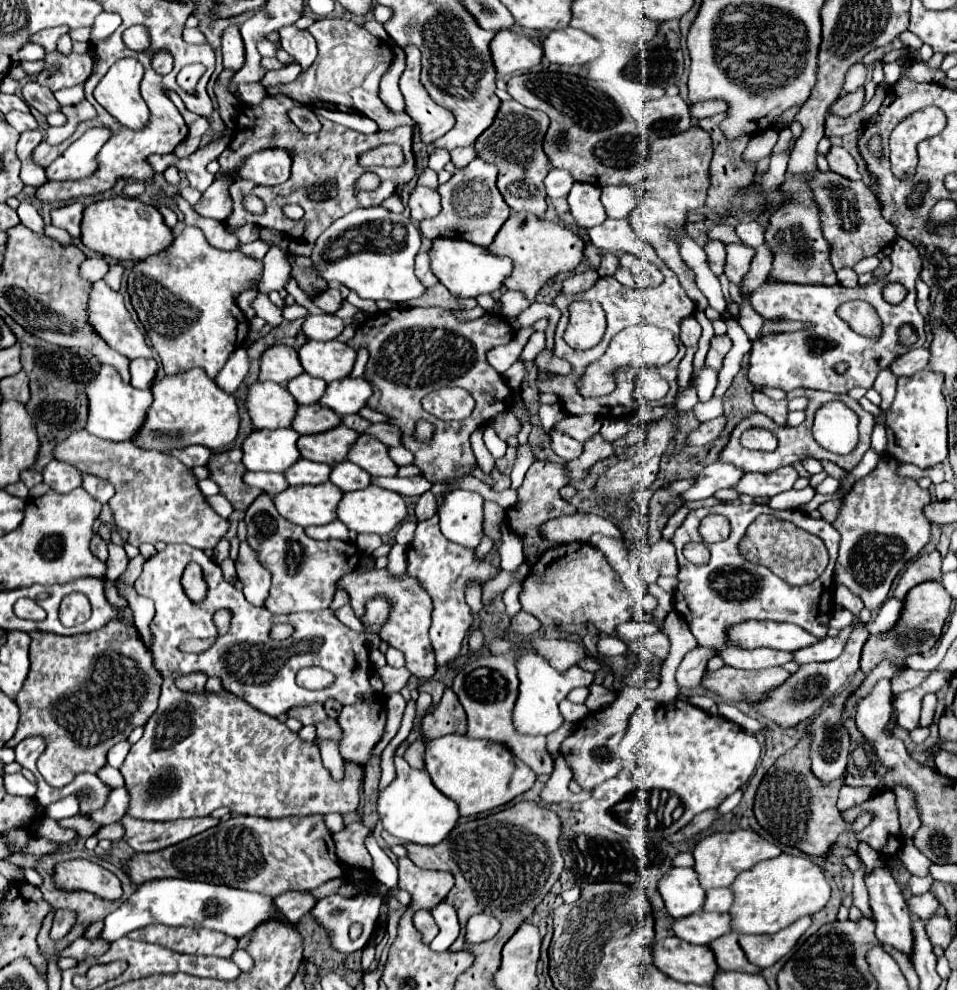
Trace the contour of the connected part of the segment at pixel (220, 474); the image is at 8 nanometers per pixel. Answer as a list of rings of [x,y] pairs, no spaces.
[[[241,449],[211,455],[207,469],[211,473],[209,477],[219,485],[221,495],[229,499],[235,511],[247,511],[249,503],[253,503],[263,493],[261,489],[245,487],[245,483],[241,483],[241,475],[245,473],[245,465],[241,463]]]

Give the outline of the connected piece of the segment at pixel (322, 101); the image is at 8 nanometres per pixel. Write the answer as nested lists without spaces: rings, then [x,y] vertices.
[[[321,19],[307,31],[317,39],[317,59],[309,69],[299,73],[293,83],[267,87],[269,95],[287,95],[297,103],[323,107],[329,111],[359,113],[373,119],[379,129],[395,129],[401,125],[413,127],[413,119],[407,113],[393,113],[379,99],[379,79],[393,63],[393,49],[389,43],[379,41],[367,29],[349,19]]]

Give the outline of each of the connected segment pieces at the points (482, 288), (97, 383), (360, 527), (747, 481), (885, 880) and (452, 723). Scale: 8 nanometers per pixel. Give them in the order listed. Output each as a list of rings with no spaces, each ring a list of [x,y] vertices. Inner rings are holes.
[[[437,239],[433,241],[431,271],[433,275],[457,297],[477,297],[481,293],[493,293],[503,285],[503,279],[511,271],[511,259],[499,257],[461,239]]]
[[[105,363],[99,367],[99,371],[85,387],[85,395],[87,395],[87,409],[89,409],[85,429],[95,437],[107,441],[129,441],[137,433],[137,427],[141,427],[143,415],[153,401],[151,391],[141,391],[135,389],[131,383],[125,383],[119,371],[113,365],[105,365]]]
[[[369,485],[343,493],[337,505],[337,519],[355,533],[389,533],[407,515],[407,505],[399,493]]]
[[[781,467],[773,473],[745,473],[731,489],[751,497],[773,497],[781,491],[793,489],[797,477],[799,475],[793,467]]]
[[[887,867],[875,869],[871,875],[865,877],[865,885],[869,889],[869,905],[873,909],[873,919],[877,925],[877,939],[881,943],[893,945],[895,949],[899,949],[901,953],[909,955],[913,953],[913,945],[915,945],[915,935],[913,935],[913,919],[909,915],[909,907],[905,901],[905,895],[901,893],[899,885],[895,883],[895,879],[891,877],[891,871]]]
[[[447,687],[439,707],[423,719],[423,737],[437,739],[449,733],[465,733],[465,711],[457,695]]]

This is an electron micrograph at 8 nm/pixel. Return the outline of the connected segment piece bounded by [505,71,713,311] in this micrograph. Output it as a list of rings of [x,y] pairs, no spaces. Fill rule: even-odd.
[[[539,71],[539,73],[523,73],[523,75],[515,75],[509,79],[507,89],[505,89],[517,103],[521,103],[523,107],[531,107],[531,109],[539,109],[543,113],[547,113],[547,117],[551,119],[551,127],[545,135],[545,143],[543,149],[547,153],[547,157],[551,159],[551,165],[557,169],[565,169],[573,175],[575,181],[581,183],[591,183],[597,187],[607,187],[607,185],[631,185],[631,187],[639,187],[641,191],[641,203],[631,211],[629,221],[635,229],[637,235],[641,235],[641,239],[649,241],[657,253],[661,253],[661,257],[665,259],[665,263],[679,275],[679,281],[683,285],[683,289],[687,291],[687,295],[695,301],[697,309],[703,311],[705,309],[705,295],[701,295],[701,291],[695,285],[695,273],[689,265],[685,265],[685,261],[681,261],[679,253],[679,245],[676,238],[670,237],[670,230],[675,228],[684,228],[687,220],[687,211],[703,207],[705,199],[707,199],[707,191],[711,187],[711,175],[709,175],[709,163],[713,157],[713,143],[711,137],[699,129],[699,127],[691,127],[679,135],[671,135],[671,137],[661,137],[661,139],[647,139],[643,133],[637,133],[637,125],[631,117],[623,117],[619,115],[619,111],[615,109],[613,101],[597,87],[591,85],[589,79],[577,77],[577,75],[569,75],[569,73],[549,73],[549,71]],[[665,173],[687,173],[681,177],[673,177],[673,175],[665,175]]]

